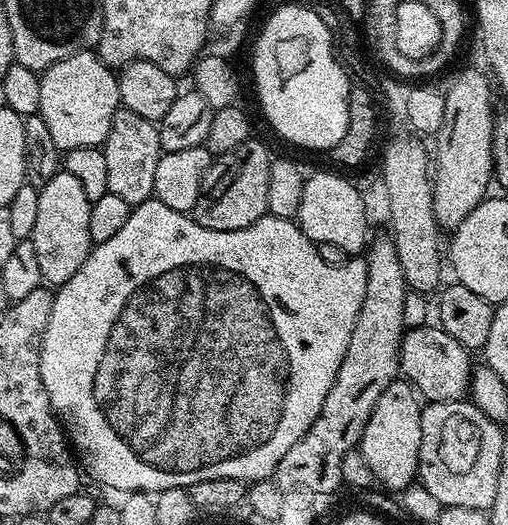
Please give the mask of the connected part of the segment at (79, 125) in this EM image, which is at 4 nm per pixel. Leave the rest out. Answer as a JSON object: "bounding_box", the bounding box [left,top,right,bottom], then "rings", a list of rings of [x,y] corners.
{"bounding_box":[38,51,120,150],"rings":[[[87,51],[57,61],[41,74],[41,78],[38,112],[42,114],[44,123],[48,123],[48,132],[58,150],[101,146],[120,107],[115,70],[105,65],[97,52]]]}

